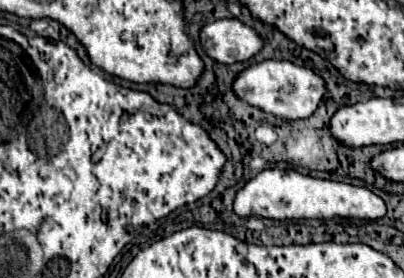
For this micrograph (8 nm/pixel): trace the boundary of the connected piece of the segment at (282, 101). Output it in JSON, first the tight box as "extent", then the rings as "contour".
{"extent":[234,60,326,120],"contour":[[[264,60],[260,64],[246,68],[236,78],[234,92],[238,94],[238,98],[248,102],[250,106],[262,108],[268,114],[288,118],[288,120],[298,120],[298,118],[308,118],[316,112],[318,104],[326,94],[326,84],[310,68],[296,66],[288,60]]]}

